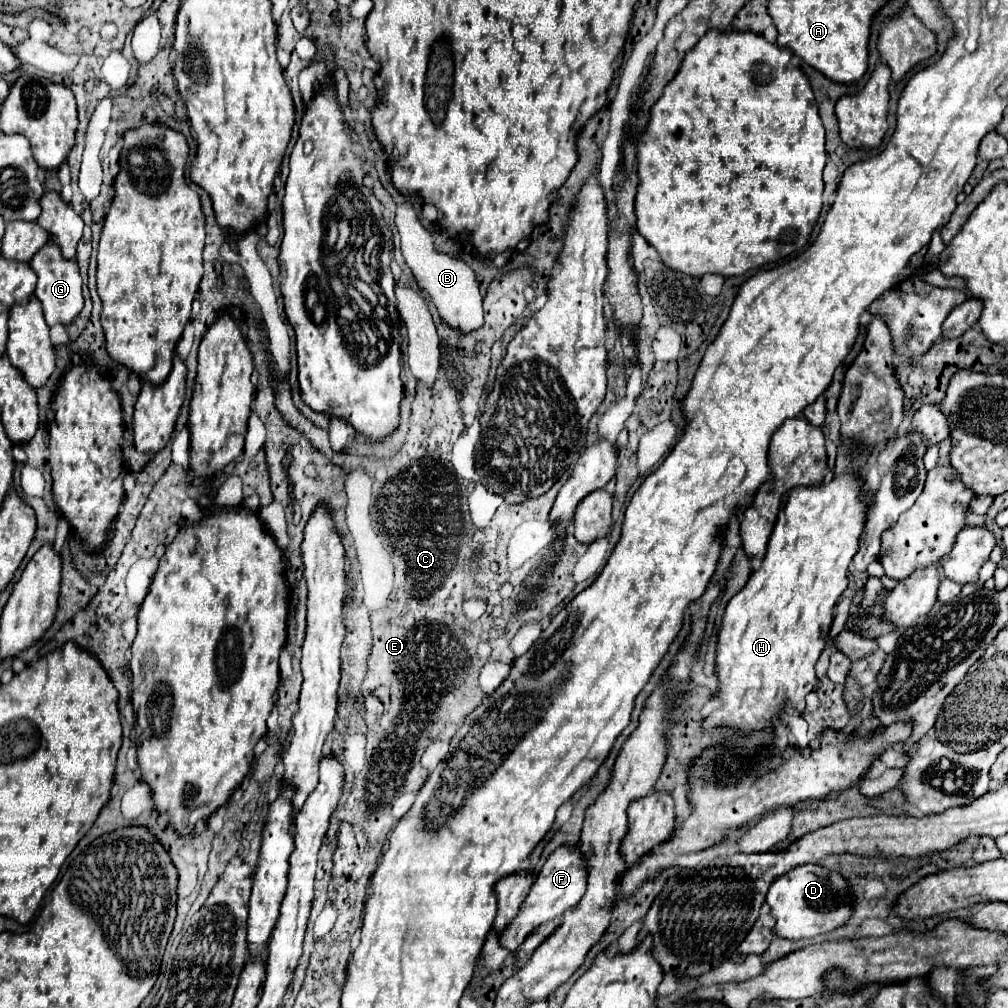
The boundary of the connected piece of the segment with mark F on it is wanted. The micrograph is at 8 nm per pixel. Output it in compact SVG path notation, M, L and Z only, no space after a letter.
M557 848L557 852L551 852L549 858L545 860L541 872L537 874L519 914L517 920L513 920L505 932L501 932L499 940L505 948L509 950L517 950L517 946L543 922L553 920L563 916L569 908L573 908L581 896L585 894L585 886L587 886L587 856L581 852L581 848Z

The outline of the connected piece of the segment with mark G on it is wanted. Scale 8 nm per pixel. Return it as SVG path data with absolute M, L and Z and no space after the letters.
M55 242L45 244L45 248L41 248L41 252L37 252L37 256L33 256L31 260L31 268L37 274L37 290L35 296L41 300L43 304L43 314L49 326L53 324L69 324L83 308L83 294L81 294L81 274L79 274L79 266L77 260L67 260L61 254L61 248Z

